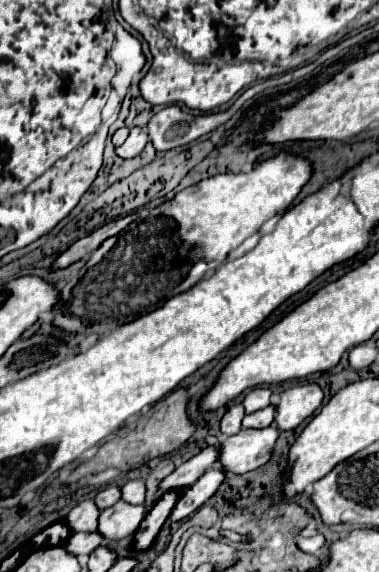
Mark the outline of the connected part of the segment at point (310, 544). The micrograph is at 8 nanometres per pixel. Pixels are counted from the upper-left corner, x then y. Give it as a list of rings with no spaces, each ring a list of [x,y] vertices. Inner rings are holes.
[[[314,535],[314,537],[310,537],[310,539],[296,537],[296,545],[300,547],[300,551],[304,551],[304,553],[308,553],[308,555],[318,555],[318,553],[324,549],[326,541],[324,541],[322,535]]]

